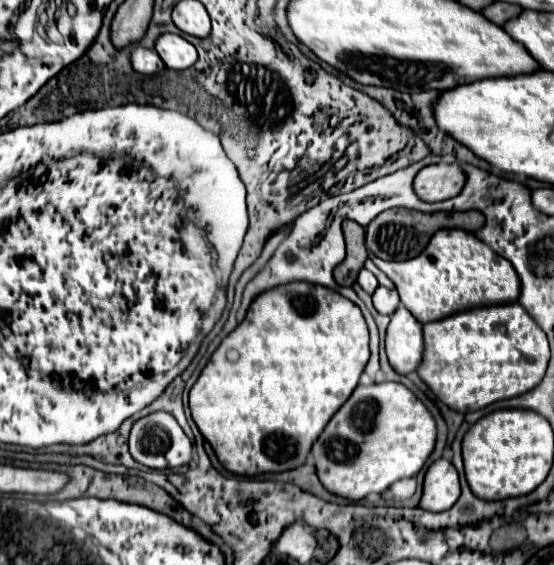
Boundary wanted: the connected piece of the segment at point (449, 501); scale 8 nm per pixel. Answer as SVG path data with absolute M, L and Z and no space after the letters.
M439 459L425 473L423 497L419 507L433 513L447 511L457 503L459 495L461 495L461 487L455 467L447 459Z

